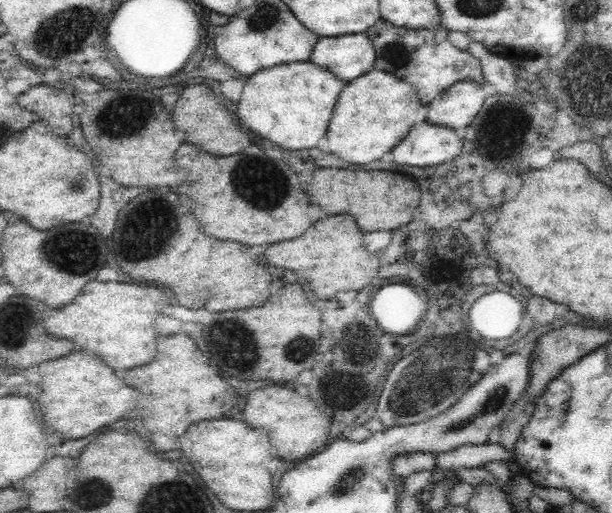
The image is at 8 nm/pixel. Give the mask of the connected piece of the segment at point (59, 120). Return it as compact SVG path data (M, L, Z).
M46 84L34 85L26 93L18 95L18 105L37 113L50 131L62 136L73 130L73 100L72 94Z

